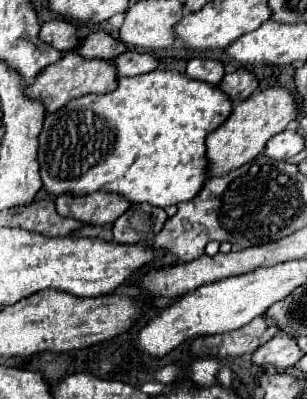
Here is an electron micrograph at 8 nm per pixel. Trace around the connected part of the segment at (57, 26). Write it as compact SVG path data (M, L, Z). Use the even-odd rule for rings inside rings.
M52 20L48 24L42 24L40 28L40 38L46 40L46 44L54 46L60 52L68 52L78 48L80 36L78 36L78 26L66 20Z

